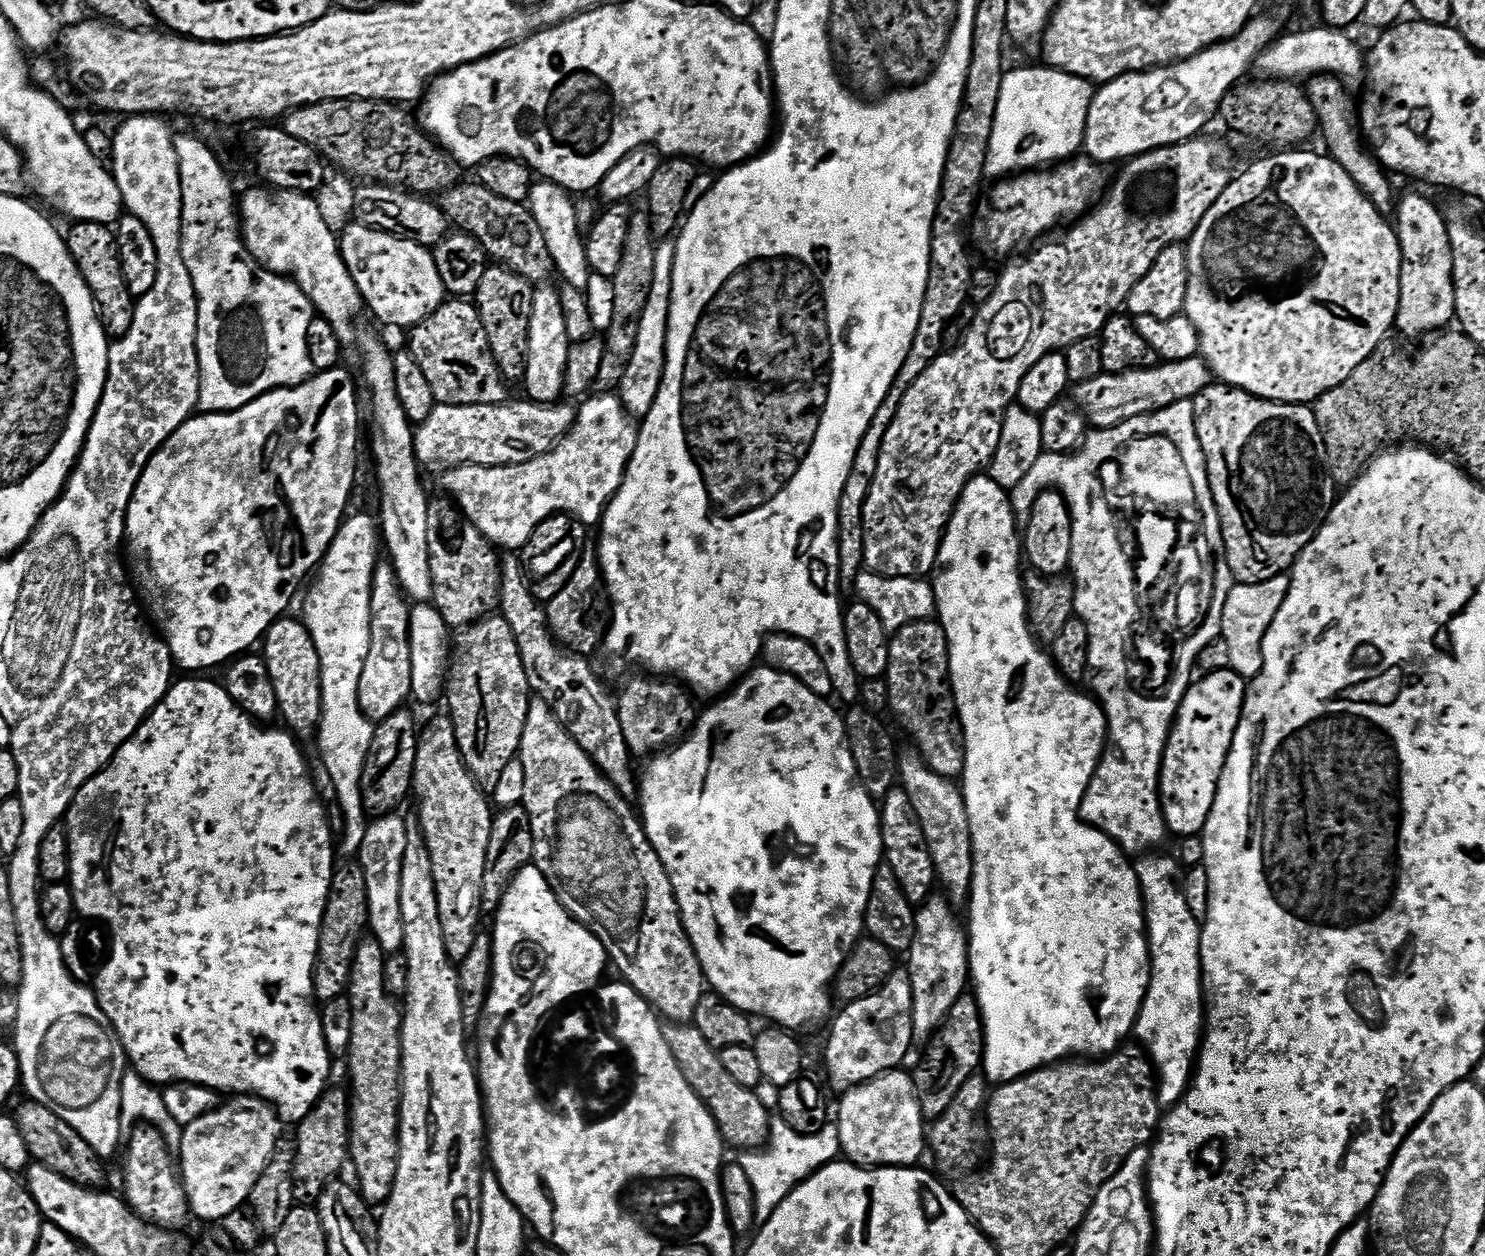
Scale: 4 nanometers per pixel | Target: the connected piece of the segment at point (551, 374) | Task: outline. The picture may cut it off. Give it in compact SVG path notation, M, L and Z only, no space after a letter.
M552 286L537 287L533 294L533 309L529 320L528 361L522 387L528 391L528 400L536 404L555 405L565 395L564 378L570 341L566 334L566 314L562 310L560 288L548 287Z

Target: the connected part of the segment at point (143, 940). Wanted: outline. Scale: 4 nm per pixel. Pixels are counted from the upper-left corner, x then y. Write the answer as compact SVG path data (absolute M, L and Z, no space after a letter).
M184 678L177 679L172 687L168 689L166 695L160 699L160 704L151 714L145 718L138 726L138 730L129 738L126 743L114 754L111 764L107 764L86 786L82 786L76 791L74 802L68 808L66 817L66 827L68 829L68 841L70 842L70 874L67 883L70 885L74 894L77 913L81 917L87 918L92 922L99 922L105 929L112 931L112 944L110 940L110 951L106 959L100 966L100 972L94 981L94 991L96 1001L102 1006L106 1018L114 1026L118 1038L124 1047L124 1054L127 1063L136 1071L141 1078L147 1080L153 1086L167 1086L170 1084L201 1084L207 1088L216 1089L217 1093L232 1092L228 1094L251 1094L260 1097L261 1100L268 1101L273 1105L283 1123L295 1126L314 1110L318 1098L322 1098L325 1088L329 1087L332 1076L332 1065L334 1059L328 1051L326 1038L323 1034L323 1022L321 1020L321 1009L314 990L314 970L316 969L316 955L318 954L318 942L320 941L320 927L322 918L326 910L326 902L330 894L330 882L332 874L338 867L338 848L334 843L334 832L332 836L332 824L328 821L328 812L324 809L324 804L320 801L320 792L316 789L314 781L308 777L308 764L304 761L304 756L300 753L301 745L297 737L287 730L272 728L276 726L261 726L251 716L238 707L232 701L230 694L225 690L223 683L212 680L200 680L204 678Z

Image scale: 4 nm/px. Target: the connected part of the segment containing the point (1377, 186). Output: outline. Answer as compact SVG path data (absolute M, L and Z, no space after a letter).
M1319 74L1311 77L1307 84L1305 85L1305 92L1308 96L1308 101L1311 106L1314 107L1314 114L1316 116L1317 129L1320 138L1323 138L1327 148L1327 153L1329 156L1336 160L1340 166L1348 174L1350 178L1354 179L1356 185L1364 192L1365 196L1372 201L1380 212L1385 214L1390 214L1395 211L1396 205L1396 193L1394 194L1392 190L1392 184L1388 180L1389 175L1387 171L1383 168L1378 160L1367 150L1365 143L1362 139L1361 131L1358 127L1358 110L1356 105L1354 106L1347 90L1344 88L1345 83L1337 76L1330 74Z

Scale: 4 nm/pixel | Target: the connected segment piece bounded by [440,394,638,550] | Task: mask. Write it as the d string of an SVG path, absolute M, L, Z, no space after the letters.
M592 394L578 408L576 421L555 448L520 465L458 465L449 467L441 478L440 484L445 493L460 505L460 511L478 531L497 549L522 550L534 534L534 530L546 518L561 514L572 516L586 526L599 525L600 519L608 509L608 503L622 486L622 478L634 454L638 424L628 415L624 404L616 394Z

